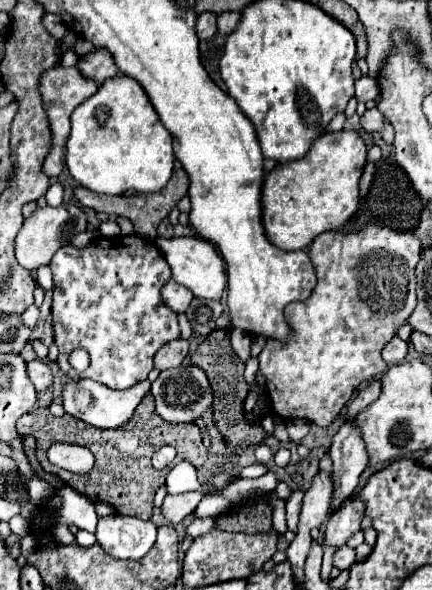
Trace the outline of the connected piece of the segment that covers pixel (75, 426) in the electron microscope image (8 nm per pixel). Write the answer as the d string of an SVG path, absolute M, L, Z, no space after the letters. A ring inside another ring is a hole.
M150 394L144 396L144 400L136 408L134 416L118 430L98 430L98 428L94 428L94 426L90 426L90 424L86 424L82 420L74 420L74 416L70 416L70 414L64 414L62 418L56 418L56 416L50 414L50 410L28 412L26 416L22 416L16 422L16 428L18 428L18 432L22 436L32 434L36 438L38 458L36 458L36 452L28 452L28 460L30 460L30 466L34 468L34 472L42 480L50 482L54 488L62 488L62 484L66 482L76 492L82 492L88 500L92 500L92 502L106 502L106 504L114 506L114 510L118 514L122 514L122 516L136 516L140 520L150 520L152 518L154 492L166 480L166 474L168 474L168 468L166 470L154 470L152 464L150 464L152 454L160 446L172 444L176 448L176 452L178 452L178 460L182 460L182 458L190 460L196 468L200 468L204 464L206 456L208 456L208 452L206 452L206 448L202 444L202 430L196 424L170 424L170 422L162 420L156 414L154 398ZM56 442L80 444L80 446L90 448L90 452L96 458L94 470L90 474L78 476L78 474L60 470L54 464L50 464L48 456L46 456L46 450L50 448L50 444L56 444Z

